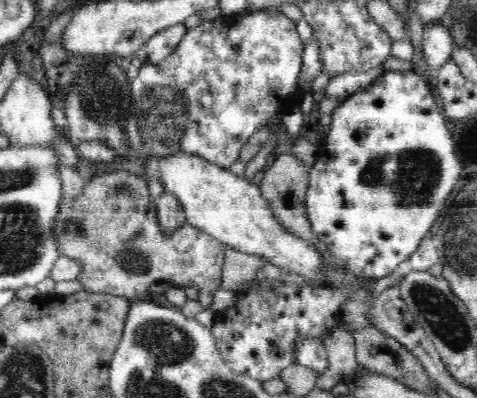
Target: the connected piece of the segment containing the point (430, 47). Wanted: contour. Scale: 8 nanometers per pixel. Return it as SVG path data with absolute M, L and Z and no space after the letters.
M440 21L426 25L423 31L422 53L433 72L451 59L456 44L449 29Z

